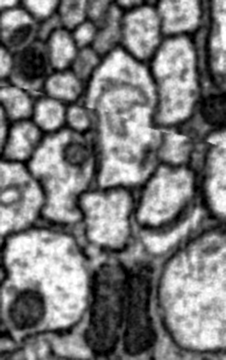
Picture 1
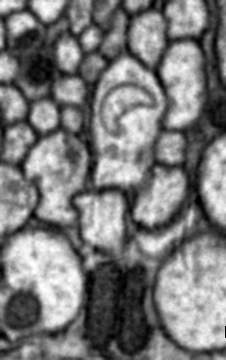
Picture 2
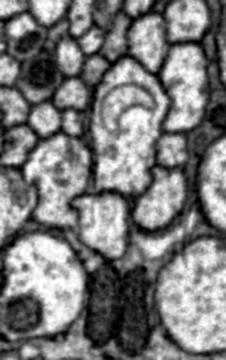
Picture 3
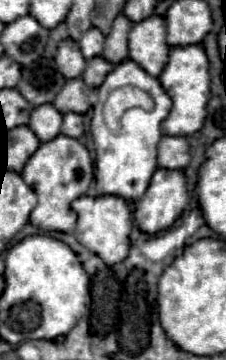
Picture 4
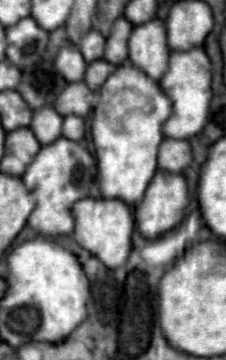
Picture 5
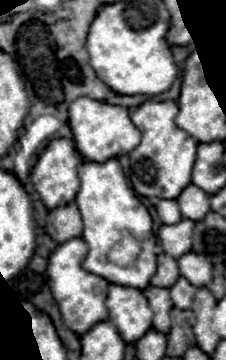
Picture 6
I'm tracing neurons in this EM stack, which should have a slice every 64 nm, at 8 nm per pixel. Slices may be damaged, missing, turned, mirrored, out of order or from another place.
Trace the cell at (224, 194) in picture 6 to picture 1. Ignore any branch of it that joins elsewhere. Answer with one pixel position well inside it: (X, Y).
(19, 106)

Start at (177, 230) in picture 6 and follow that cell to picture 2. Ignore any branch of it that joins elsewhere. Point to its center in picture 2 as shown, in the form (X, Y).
(71, 91)

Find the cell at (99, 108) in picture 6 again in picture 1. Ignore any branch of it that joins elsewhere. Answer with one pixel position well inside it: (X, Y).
(107, 215)

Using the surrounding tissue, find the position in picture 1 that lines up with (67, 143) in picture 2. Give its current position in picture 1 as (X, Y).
(73, 145)

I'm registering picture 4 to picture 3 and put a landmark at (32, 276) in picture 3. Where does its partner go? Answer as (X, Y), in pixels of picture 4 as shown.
(32, 276)

